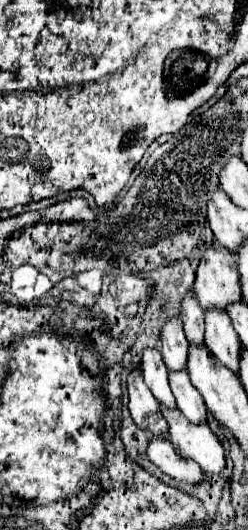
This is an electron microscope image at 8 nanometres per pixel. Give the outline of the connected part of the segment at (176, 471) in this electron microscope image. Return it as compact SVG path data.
M159 435L149 437L147 459L151 463L155 463L165 475L169 475L177 481L185 481L185 483L203 481L203 473L197 467L197 463L191 463L191 459L183 459L181 455L177 455L167 437L159 437Z

